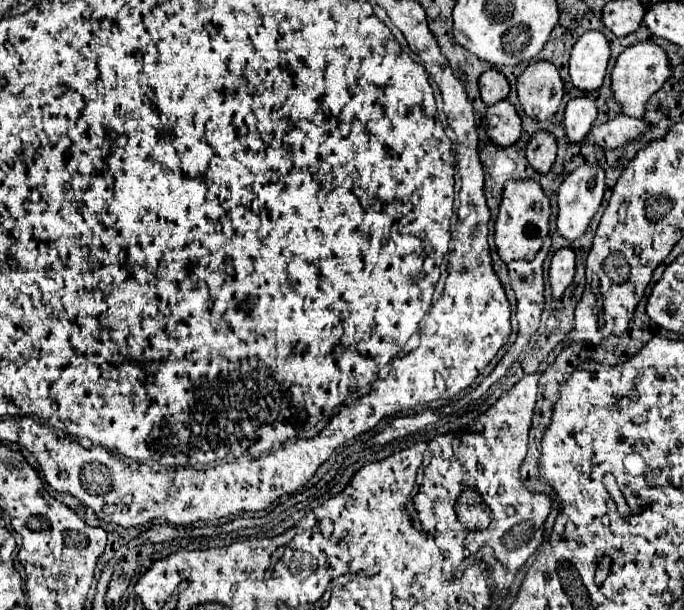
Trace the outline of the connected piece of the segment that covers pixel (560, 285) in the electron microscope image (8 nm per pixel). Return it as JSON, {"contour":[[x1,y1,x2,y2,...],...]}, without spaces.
{"contour":[[560,248,554,252,550,260,550,274,548,274,548,282,554,298,560,298,562,292,572,284,574,268,576,268,576,260,570,248]]}

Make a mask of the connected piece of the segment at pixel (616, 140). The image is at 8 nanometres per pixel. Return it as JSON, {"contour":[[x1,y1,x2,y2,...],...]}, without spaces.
{"contour":[[618,114,606,124,592,128,592,136,598,146,612,150,636,140,638,136,642,136,644,130,646,130,644,118,630,118,630,116]]}

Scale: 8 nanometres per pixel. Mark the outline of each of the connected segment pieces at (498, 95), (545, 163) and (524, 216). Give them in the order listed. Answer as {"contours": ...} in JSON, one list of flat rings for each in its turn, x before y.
{"contours":[[[492,68,480,76,480,96,486,106,492,106,492,104,504,100,508,96,508,90,510,90,508,80,496,68]],[[544,130,536,132,526,146,526,158,538,174,546,174,556,160,556,140,554,140,554,136,550,132,544,132]],[[508,180,504,184,500,212,496,218,496,250,504,264,518,258,534,258,540,250,544,238,548,236,548,218,550,218,550,202,544,196,540,184,534,180]]]}

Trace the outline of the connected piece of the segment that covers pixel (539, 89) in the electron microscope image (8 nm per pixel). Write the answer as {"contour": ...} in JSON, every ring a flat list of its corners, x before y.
{"contour":[[546,60,530,64,520,74,516,88,524,112,536,120,552,118,564,96,562,78,556,66]]}

